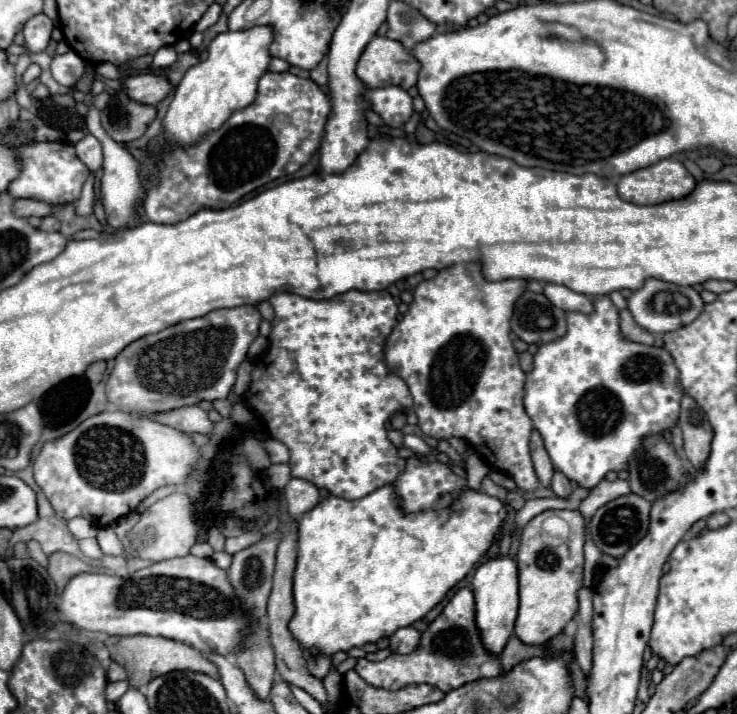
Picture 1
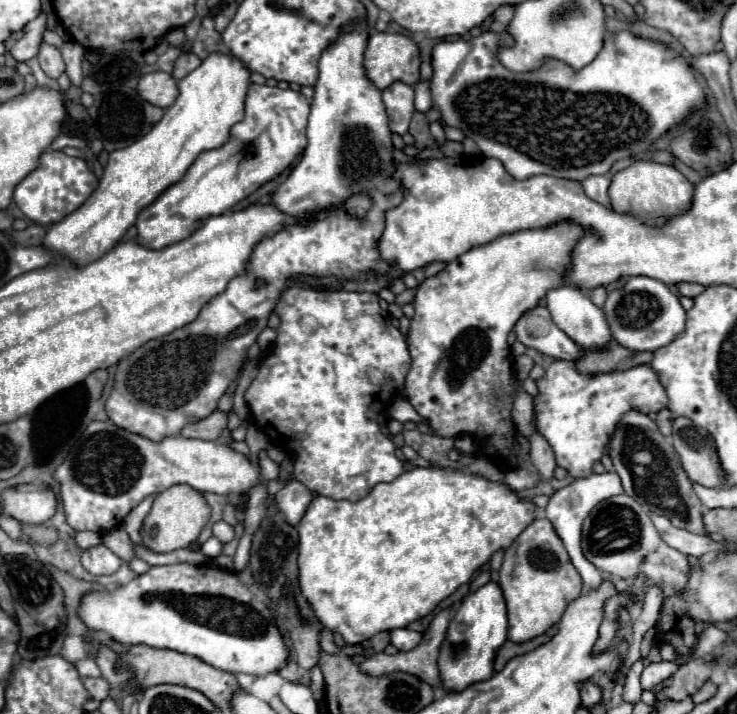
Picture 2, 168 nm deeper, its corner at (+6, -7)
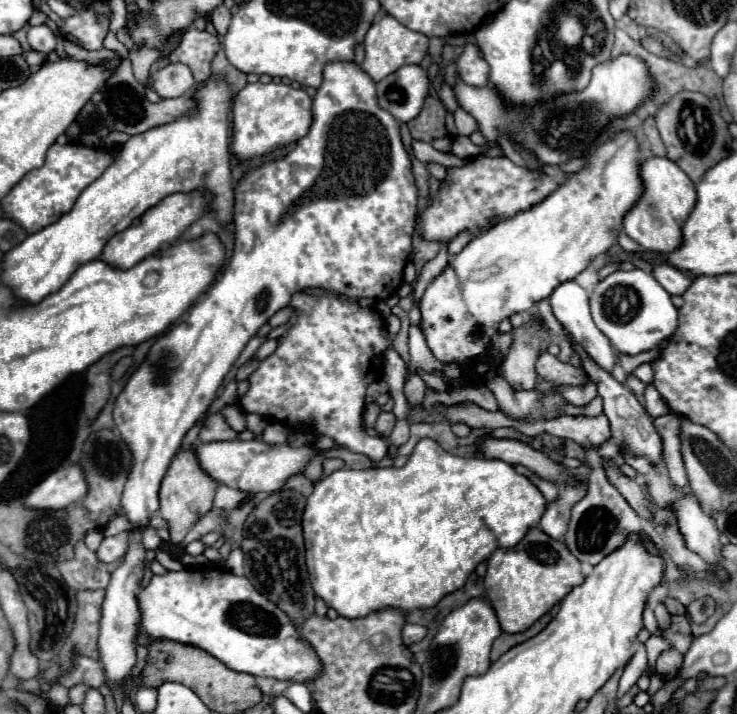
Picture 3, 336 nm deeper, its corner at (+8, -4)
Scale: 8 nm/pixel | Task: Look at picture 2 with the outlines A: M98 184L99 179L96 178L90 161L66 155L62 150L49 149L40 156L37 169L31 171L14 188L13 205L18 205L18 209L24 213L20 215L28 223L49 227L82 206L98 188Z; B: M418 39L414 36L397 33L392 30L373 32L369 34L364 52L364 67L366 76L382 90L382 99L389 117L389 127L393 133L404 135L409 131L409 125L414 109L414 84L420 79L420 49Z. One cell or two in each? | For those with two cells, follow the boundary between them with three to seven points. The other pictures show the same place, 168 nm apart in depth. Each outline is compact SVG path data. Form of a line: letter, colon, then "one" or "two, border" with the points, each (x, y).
A: one
B: two, border (412, 86), (402, 80), (394, 80), (382, 90)

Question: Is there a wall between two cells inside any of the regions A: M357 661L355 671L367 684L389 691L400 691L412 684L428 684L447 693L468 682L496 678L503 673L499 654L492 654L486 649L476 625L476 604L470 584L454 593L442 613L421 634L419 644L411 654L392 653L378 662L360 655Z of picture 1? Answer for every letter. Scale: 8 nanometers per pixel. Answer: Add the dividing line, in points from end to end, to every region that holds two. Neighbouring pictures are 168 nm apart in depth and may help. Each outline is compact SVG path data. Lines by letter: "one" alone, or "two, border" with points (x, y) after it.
A: one

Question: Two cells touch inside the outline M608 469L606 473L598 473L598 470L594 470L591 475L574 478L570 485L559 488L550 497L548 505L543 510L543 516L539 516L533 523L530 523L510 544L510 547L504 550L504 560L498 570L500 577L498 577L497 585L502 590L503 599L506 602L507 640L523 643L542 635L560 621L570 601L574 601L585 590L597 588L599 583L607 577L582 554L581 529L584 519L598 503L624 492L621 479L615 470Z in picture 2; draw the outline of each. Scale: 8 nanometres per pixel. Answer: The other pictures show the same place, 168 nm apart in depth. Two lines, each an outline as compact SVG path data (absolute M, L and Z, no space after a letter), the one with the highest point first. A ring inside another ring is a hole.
M608 468L606 473L598 473L594 470L591 475L574 478L574 481L566 487L559 488L551 497L548 505L543 510L543 516L550 521L554 527L556 535L562 540L562 544L570 557L571 563L574 564L578 574L583 581L583 590L595 589L602 583L602 580L607 577L603 572L598 570L593 563L590 563L582 554L581 549L581 529L586 516L590 514L596 505L601 501L610 499L624 492L621 479L615 470Z
M544 516L536 518L518 535L504 550L503 559L497 585L506 602L507 640L523 643L542 635L560 621L568 603L584 592L580 574L554 527Z

